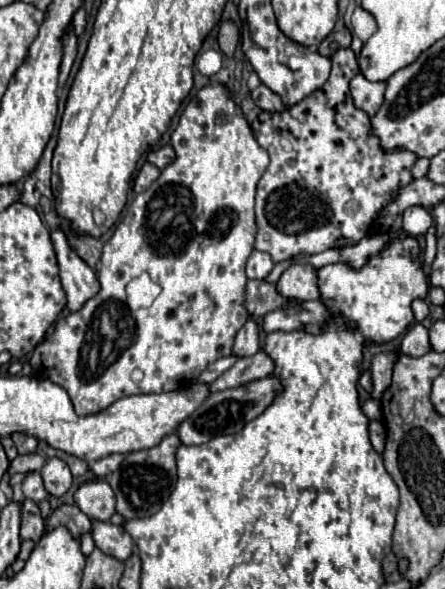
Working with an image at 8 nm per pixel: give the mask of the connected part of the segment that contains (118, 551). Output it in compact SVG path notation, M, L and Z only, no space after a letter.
M93 521L91 535L95 541L95 547L103 553L125 561L133 553L133 541L123 525L113 525L107 521Z

